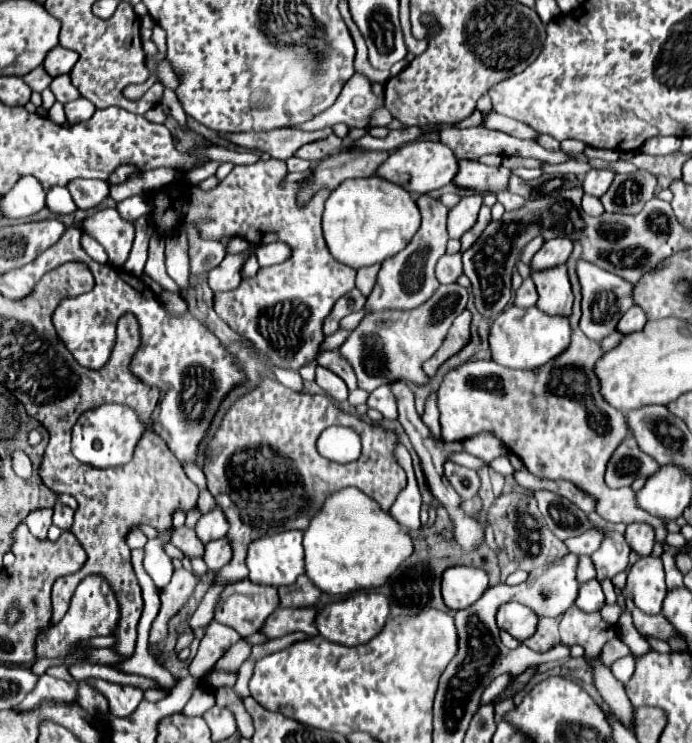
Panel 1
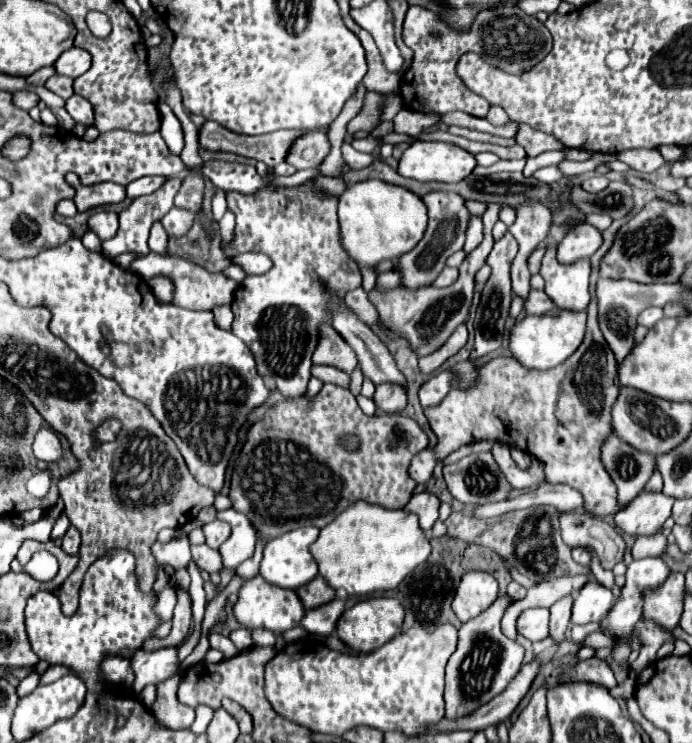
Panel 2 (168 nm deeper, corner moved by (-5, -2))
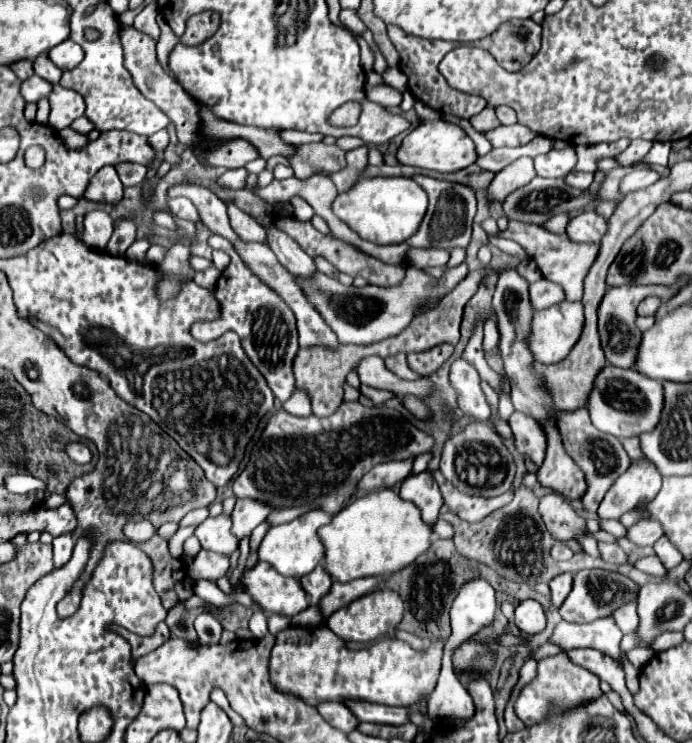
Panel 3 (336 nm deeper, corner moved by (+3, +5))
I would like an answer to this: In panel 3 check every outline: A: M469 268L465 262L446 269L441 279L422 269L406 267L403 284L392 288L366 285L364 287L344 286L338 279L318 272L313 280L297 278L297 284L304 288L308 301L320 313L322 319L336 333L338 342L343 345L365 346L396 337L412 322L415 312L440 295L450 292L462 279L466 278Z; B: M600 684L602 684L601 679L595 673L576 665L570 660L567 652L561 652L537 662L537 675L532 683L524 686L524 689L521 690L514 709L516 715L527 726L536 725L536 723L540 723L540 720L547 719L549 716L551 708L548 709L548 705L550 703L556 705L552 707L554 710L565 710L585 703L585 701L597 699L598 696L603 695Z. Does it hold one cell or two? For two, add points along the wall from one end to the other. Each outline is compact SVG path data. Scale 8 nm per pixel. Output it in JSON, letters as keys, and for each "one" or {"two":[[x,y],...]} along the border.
{"A":"one","B":"one"}

